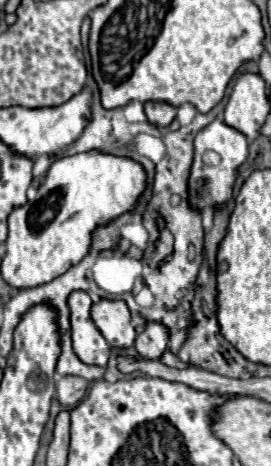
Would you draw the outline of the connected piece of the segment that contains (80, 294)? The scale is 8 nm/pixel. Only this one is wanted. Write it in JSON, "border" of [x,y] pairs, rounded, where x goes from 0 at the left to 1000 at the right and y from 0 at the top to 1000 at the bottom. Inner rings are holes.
{"border":[[[266,624],[251,637],[258,659],[258,697],[266,697],[266,736],[273,758],[310,775],[317,783],[362,783],[391,788],[391,775],[406,766],[406,740],[347,697],[332,680],[339,642],[317,624]]]}

